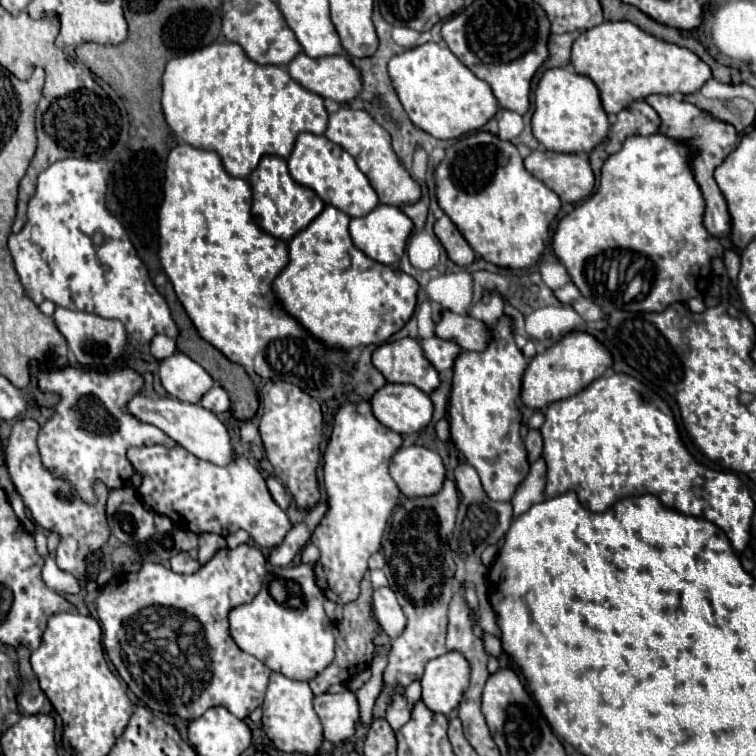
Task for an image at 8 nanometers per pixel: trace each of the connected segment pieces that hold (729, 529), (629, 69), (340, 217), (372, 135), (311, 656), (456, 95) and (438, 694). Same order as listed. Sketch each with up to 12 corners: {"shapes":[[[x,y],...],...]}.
{"shapes":[[[605,373],[551,403],[547,497],[651,493],[747,547],[755,507],[699,465],[669,405]],[[603,21],[571,63],[619,113],[711,79],[693,51],[629,21]],[[327,205],[273,281],[283,311],[343,351],[413,315],[411,275],[359,251]],[[365,111],[329,113],[325,137],[353,155],[381,203],[421,189]],[[313,565],[277,567],[229,611],[239,649],[311,681],[333,661]],[[443,43],[389,61],[415,127],[455,139],[497,113]],[[457,651],[431,659],[421,677],[423,703],[449,715],[469,687]]]}

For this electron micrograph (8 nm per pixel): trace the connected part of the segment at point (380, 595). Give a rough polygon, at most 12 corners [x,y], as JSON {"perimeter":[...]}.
{"perimeter":[[389,587],[373,591],[373,615],[395,639],[405,615]]}

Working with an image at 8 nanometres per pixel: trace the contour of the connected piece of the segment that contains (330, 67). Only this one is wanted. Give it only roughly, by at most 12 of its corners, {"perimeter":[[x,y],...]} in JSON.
{"perimeter":[[299,53],[287,71],[305,89],[341,105],[361,91],[345,55]]}

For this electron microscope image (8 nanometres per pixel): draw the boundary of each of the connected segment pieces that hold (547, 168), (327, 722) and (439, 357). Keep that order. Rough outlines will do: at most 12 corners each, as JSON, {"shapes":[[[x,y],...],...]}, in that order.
{"shapes":[[[537,147],[525,169],[563,203],[595,187],[585,153]],[[351,691],[321,693],[313,709],[331,743],[355,733],[357,697]],[[439,337],[421,339],[421,349],[437,371],[453,367],[461,347]]]}

